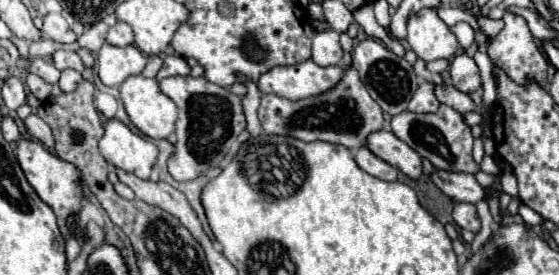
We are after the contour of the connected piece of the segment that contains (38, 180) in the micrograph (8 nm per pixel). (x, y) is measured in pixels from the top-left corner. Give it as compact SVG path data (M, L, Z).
M20 139L18 141L16 157L18 157L18 163L20 163L28 183L34 187L38 197L52 207L52 211L54 211L54 215L58 219L58 225L62 229L62 235L68 237L70 233L66 229L66 217L70 213L78 213L80 211L80 199L82 199L80 171L72 163L62 161L56 155L52 155L40 141L32 141L32 139Z

